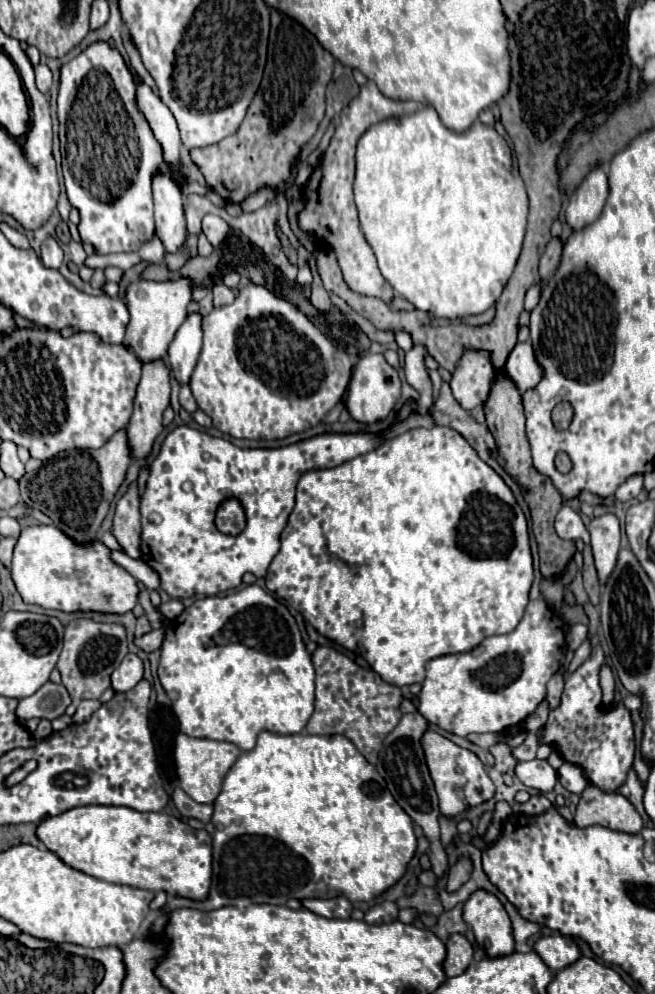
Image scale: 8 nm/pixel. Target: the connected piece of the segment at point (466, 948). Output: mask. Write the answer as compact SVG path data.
M451 934L445 946L447 946L447 956L443 960L443 970L449 978L459 976L473 960L473 946L461 934Z

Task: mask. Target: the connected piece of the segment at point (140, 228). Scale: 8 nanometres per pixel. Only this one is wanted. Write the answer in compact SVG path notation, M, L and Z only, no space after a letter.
M99 40L81 50L79 56L61 66L61 84L57 96L59 138L63 154L63 178L69 202L79 208L81 240L97 248L99 254L133 252L155 234L151 178L157 170L169 172L145 116L135 102L135 82L129 66L117 48Z

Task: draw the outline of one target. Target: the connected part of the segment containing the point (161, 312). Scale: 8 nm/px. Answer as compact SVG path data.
M185 276L177 280L163 280L163 282L153 282L153 280L143 280L143 278L139 278L137 282L131 282L125 290L125 304L131 314L131 320L127 324L123 344L141 362L165 358L165 352L177 328L187 318L187 304L191 302L191 298L193 298L191 278L185 278Z

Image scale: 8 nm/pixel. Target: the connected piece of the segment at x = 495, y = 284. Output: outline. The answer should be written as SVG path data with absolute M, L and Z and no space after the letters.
M423 106L405 118L389 118L389 120L377 122L359 138L359 146L355 154L353 192L355 192L357 210L359 210L361 230L377 256L383 278L393 286L397 294L409 300L417 310L429 312L431 316L437 316L437 318L453 320L453 318L463 318L471 314L483 314L489 306L493 306L499 300L521 252L521 242L523 242L525 224L527 224L527 192L521 176L513 166L511 150L507 142L495 132L495 128L475 122L467 132L457 134L441 124L437 112L431 106Z

